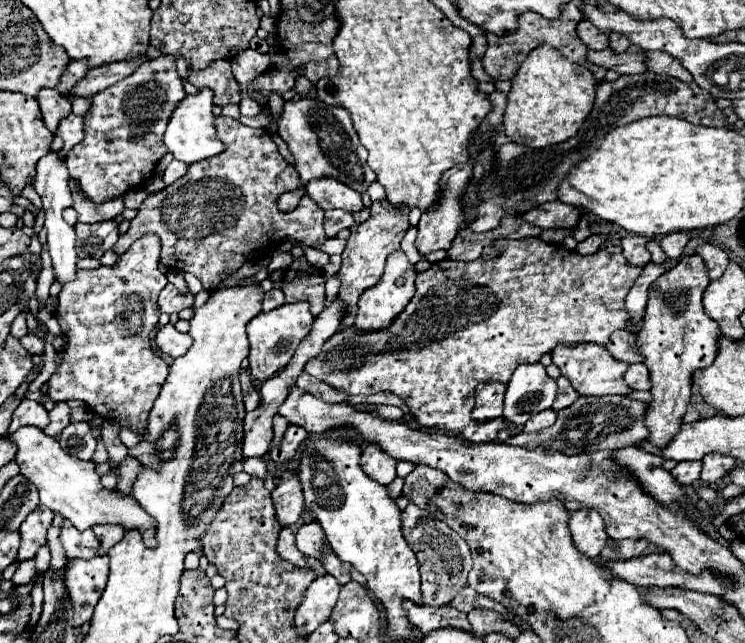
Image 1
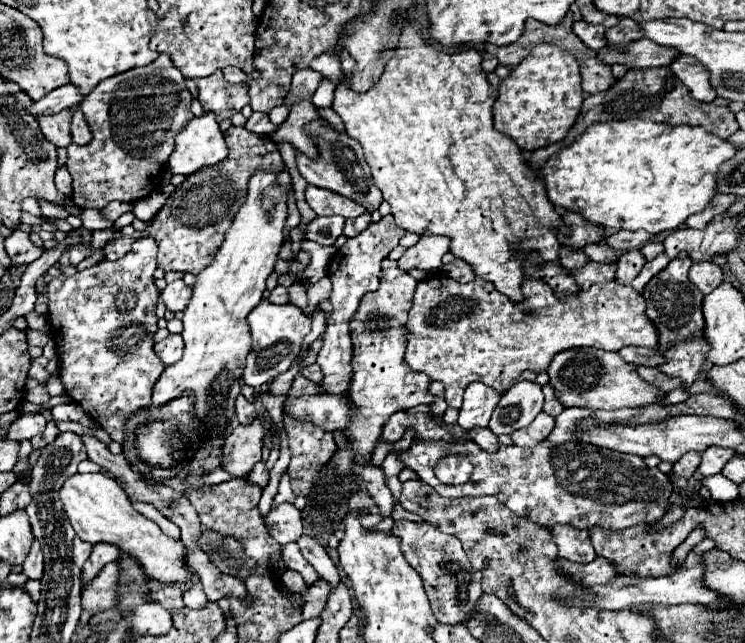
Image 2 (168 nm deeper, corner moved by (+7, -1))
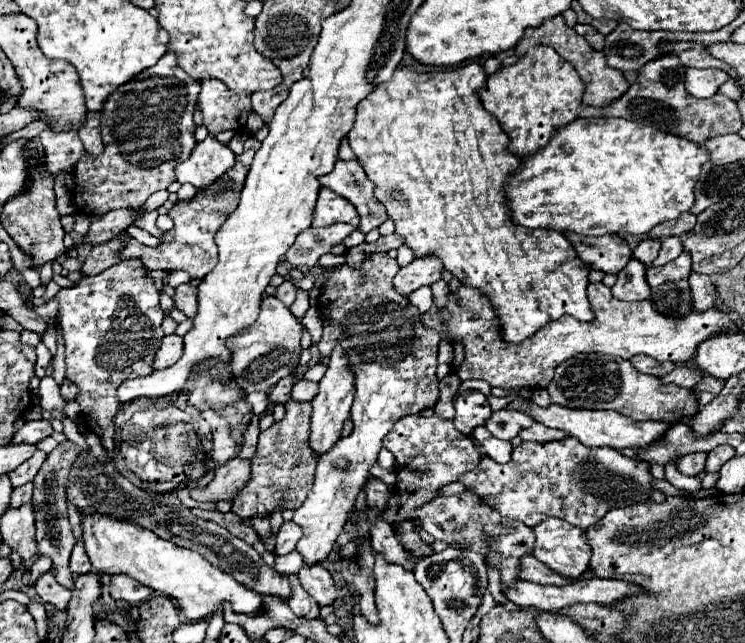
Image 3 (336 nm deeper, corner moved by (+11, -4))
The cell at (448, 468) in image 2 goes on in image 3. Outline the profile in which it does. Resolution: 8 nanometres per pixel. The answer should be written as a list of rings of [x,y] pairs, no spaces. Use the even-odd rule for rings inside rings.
[[[419,414],[415,416],[403,416],[397,420],[397,424],[389,430],[389,434],[383,440],[383,446],[393,452],[397,460],[397,486],[393,486],[393,496],[389,500],[389,508],[385,510],[385,520],[393,524],[395,534],[401,538],[405,548],[411,552],[417,552],[417,556],[425,552],[433,552],[415,532],[413,532],[413,508],[429,502],[435,498],[437,490],[449,482],[457,482],[457,478],[463,472],[473,470],[479,460],[481,452],[477,444],[461,434],[451,420],[441,420],[437,416],[423,418]]]

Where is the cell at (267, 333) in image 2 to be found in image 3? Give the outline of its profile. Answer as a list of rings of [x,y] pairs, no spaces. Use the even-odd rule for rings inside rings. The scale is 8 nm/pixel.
[[[275,296],[263,298],[257,322],[245,332],[239,332],[237,336],[229,338],[229,350],[233,352],[231,368],[237,386],[243,392],[255,392],[255,390],[267,392],[281,378],[289,376],[299,364],[301,336],[303,336],[303,324],[299,322],[299,318],[295,318],[291,310],[285,304],[281,304],[281,300],[277,300]]]

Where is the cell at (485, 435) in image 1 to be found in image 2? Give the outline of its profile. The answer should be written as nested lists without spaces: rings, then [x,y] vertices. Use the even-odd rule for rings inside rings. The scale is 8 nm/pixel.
[[[477,427],[477,429],[471,429],[469,431],[469,437],[481,447],[481,449],[485,449],[485,451],[489,451],[489,453],[495,453],[497,449],[499,449],[499,441],[497,441],[497,435],[493,435],[491,433],[491,429],[487,429],[487,427]]]

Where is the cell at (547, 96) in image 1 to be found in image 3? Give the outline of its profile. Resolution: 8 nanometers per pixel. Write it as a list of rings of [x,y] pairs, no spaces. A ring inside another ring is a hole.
[[[535,46],[513,66],[499,68],[493,76],[487,76],[485,90],[481,90],[481,102],[511,138],[509,150],[519,158],[525,158],[545,148],[555,130],[577,118],[583,90],[585,86],[581,78],[567,60],[563,60],[551,46]]]

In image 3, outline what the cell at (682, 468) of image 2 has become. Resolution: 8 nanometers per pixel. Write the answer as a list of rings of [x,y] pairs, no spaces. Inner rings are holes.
[[[699,452],[699,454],[687,454],[687,456],[679,458],[679,460],[675,462],[675,466],[677,466],[677,470],[679,470],[681,474],[699,476],[699,474],[703,474],[705,458],[707,458],[707,454],[703,454],[703,452]]]

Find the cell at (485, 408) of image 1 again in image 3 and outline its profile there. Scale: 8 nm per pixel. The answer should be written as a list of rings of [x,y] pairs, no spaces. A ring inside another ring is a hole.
[[[467,390],[467,392],[461,392],[459,398],[455,400],[453,424],[459,432],[469,436],[473,432],[473,428],[483,426],[491,414],[493,414],[493,410],[489,406],[487,396],[479,390]]]

